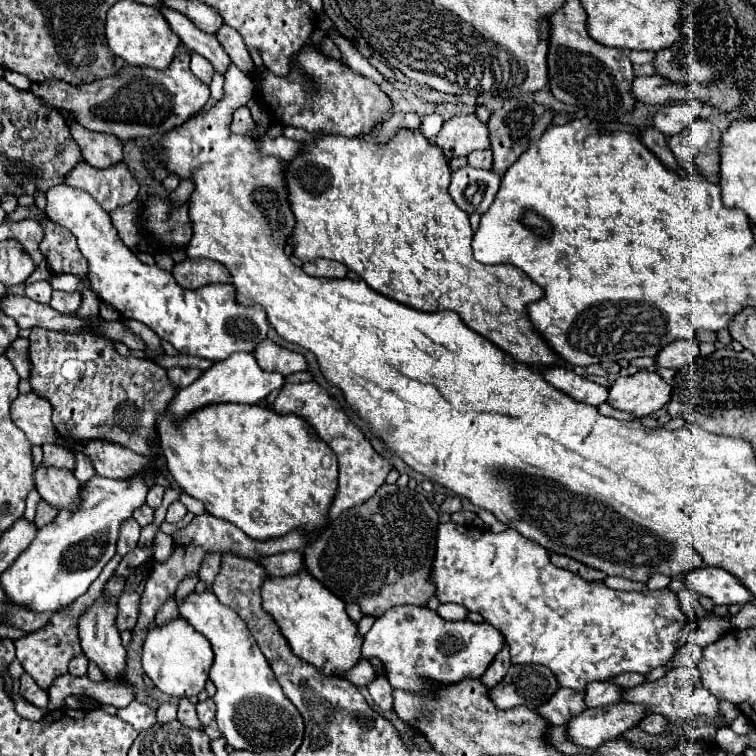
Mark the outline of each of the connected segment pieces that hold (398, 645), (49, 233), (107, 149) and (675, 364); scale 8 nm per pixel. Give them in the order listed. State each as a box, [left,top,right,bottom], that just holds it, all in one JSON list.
[[362,606,504,692],[40,218,88,278],[66,118,122,168],[656,340,698,368]]

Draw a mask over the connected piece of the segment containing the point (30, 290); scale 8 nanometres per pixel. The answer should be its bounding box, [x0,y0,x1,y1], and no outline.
[26,280,52,304]

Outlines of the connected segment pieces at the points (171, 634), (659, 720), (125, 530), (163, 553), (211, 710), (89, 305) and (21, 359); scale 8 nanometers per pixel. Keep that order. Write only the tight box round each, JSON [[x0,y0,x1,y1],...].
[[142,618,214,698],[639,714,670,734],[117,518,140,556],[154,532,172,560],[196,698,216,728],[76,290,100,318],[6,346,30,379]]

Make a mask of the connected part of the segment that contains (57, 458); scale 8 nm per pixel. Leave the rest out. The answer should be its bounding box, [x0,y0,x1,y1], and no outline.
[42,444,74,470]

